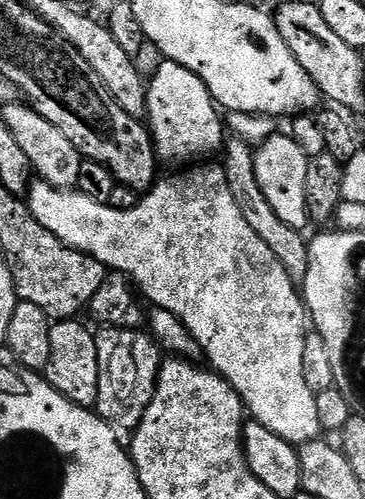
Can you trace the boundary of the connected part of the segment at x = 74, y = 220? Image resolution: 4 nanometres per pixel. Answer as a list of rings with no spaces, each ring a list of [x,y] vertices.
[[[200,163],[195,167],[173,172],[173,177],[168,177],[165,181],[157,180],[152,188],[137,200],[132,210],[115,210],[108,204],[94,203],[94,199],[86,199],[86,195],[81,193],[55,189],[53,185],[47,185],[39,179],[33,180],[29,184],[26,204],[32,210],[32,217],[38,219],[38,223],[42,223],[42,227],[46,227],[46,231],[50,231],[60,242],[69,245],[72,249],[89,253],[94,259],[98,259],[98,263],[104,265],[105,270],[127,277],[129,282],[142,294],[145,302],[153,301],[151,304],[155,308],[170,311],[170,315],[178,318],[186,327],[186,331],[190,331],[190,335],[198,343],[203,360],[208,360],[209,362],[205,362],[228,381],[230,387],[234,387],[236,394],[243,399],[245,410],[250,414],[251,420],[262,423],[262,427],[270,427],[270,431],[274,431],[274,435],[299,447],[306,444],[307,441],[317,440],[322,433],[318,423],[316,394],[310,391],[310,387],[306,387],[306,379],[302,376],[302,347],[306,330],[310,325],[304,298],[297,282],[290,279],[286,267],[282,267],[282,263],[278,263],[274,251],[270,251],[270,247],[266,247],[266,243],[262,243],[262,239],[258,239],[258,235],[254,235],[250,223],[246,223],[246,219],[242,219],[242,211],[238,211],[238,203],[234,203],[234,195],[230,195],[230,183],[226,183],[223,168],[219,164],[208,164],[212,163]]]

